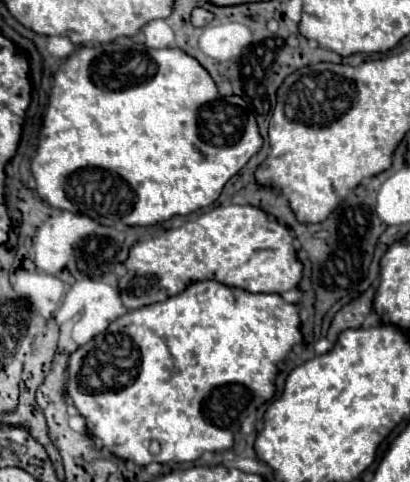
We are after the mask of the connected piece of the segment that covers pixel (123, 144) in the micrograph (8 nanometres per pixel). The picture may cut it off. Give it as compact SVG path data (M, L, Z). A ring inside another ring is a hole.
M117 40L117 42L97 44L97 46L83 46L77 54L69 56L65 64L55 72L53 90L51 90L49 106L45 114L45 124L39 138L39 148L31 160L31 172L37 180L39 196L47 204L59 210L85 214L101 224L113 224L115 220L123 220L127 226L151 226L157 222L165 222L173 216L187 216L199 208L211 206L221 196L221 190L227 184L227 180L233 178L249 162L249 158L261 150L261 146L263 146L263 138L259 134L255 116L249 112L245 100L241 96L221 98L213 78L193 56L189 56L179 48L155 50L145 44L135 44L131 40Z

